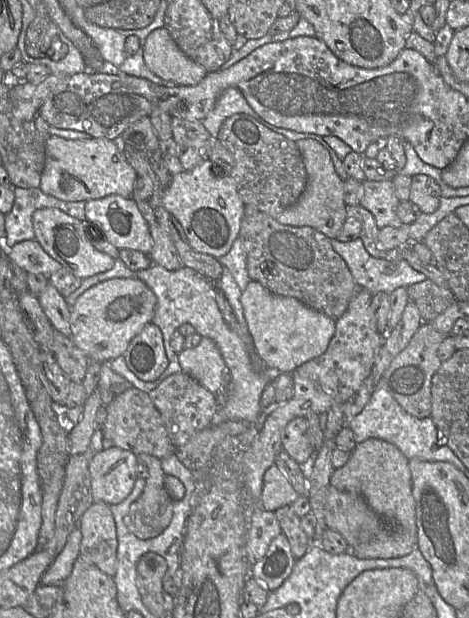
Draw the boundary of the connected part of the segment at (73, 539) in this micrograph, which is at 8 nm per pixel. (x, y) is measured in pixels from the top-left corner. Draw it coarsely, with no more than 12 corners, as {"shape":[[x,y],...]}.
{"shape":[[75,528],[63,550],[43,574],[40,585],[61,584],[80,555],[81,531]]}

